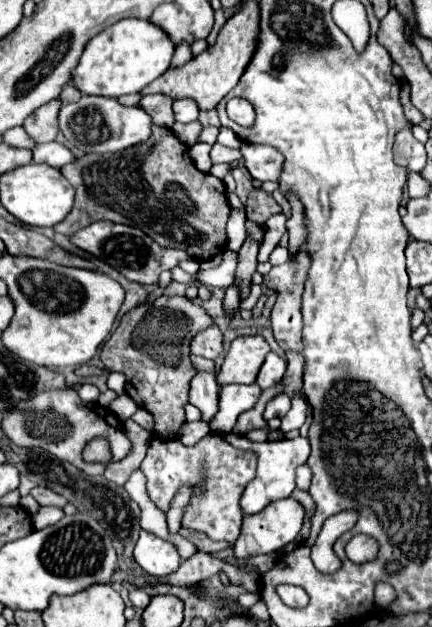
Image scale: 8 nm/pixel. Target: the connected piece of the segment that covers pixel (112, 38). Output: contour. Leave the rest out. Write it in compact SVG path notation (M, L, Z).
M125 18L89 40L77 68L71 74L71 84L81 94L89 96L119 98L131 92L141 92L169 68L173 52L173 42L157 26L139 18Z

